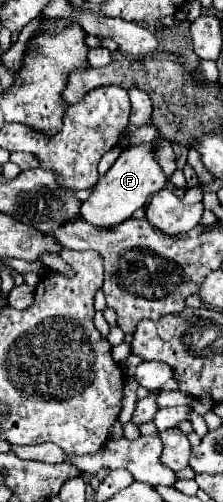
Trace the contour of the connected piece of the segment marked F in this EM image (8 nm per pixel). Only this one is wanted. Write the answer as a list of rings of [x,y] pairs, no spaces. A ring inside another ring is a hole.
[[[154,141],[126,147],[120,153],[120,157],[116,159],[116,163],[110,167],[110,171],[100,177],[94,195],[88,201],[84,201],[84,205],[80,207],[80,213],[82,213],[84,221],[98,225],[98,227],[118,225],[118,223],[130,219],[136,209],[144,207],[148,197],[152,193],[160,191],[166,185],[166,181],[168,179],[158,163],[158,157],[156,157],[156,143]]]

